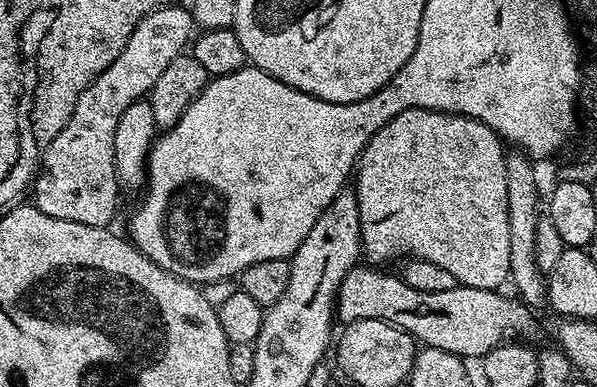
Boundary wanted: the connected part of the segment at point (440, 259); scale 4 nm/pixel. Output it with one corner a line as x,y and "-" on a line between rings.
409,110
408,112
400,112
400,116
396,116
392,120
388,120
388,124
384,124
384,128
380,128
380,132
376,132
376,136
372,136
372,140
368,140
368,144
362,149
362,157
356,162
356,178
358,174
358,183
352,186
354,194
358,197
358,211
360,212
360,232
362,233
362,253
365,261
370,264
384,264
380,262
394,262
397,258
401,260
413,260
419,258
426,260
428,264
436,264
440,268
444,268
444,272
452,272
455,283
459,286
471,286
472,288
482,288
484,290
498,290
507,285
510,277
510,253
508,252
508,172
506,171
506,155
504,143
499,138
497,132
492,128
488,128
480,120
475,118
465,118
463,114
445,114
444,112
436,112
435,110

